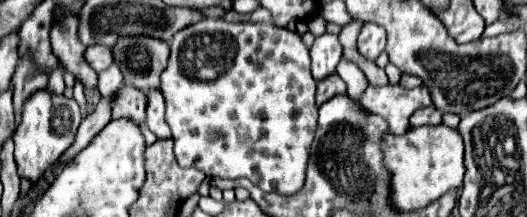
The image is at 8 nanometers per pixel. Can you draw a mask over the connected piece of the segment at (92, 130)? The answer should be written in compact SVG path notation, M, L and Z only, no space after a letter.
M102 98L102 100L96 104L96 108L82 120L74 144L64 152L64 156L60 156L58 164L66 164L76 152L80 152L82 148L86 148L86 146L90 144L90 140L92 140L108 122L110 122L110 98Z

